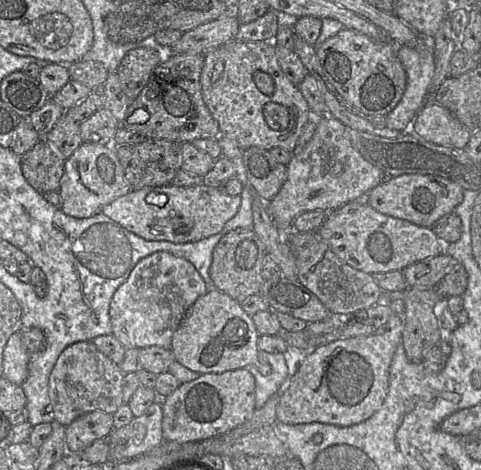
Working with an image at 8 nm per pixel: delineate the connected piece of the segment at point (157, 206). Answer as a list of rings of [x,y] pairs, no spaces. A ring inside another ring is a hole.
[[[168,184],[130,190],[127,194],[103,206],[100,211],[143,239],[187,243],[219,233],[237,213],[240,204],[240,195],[224,194],[218,187],[205,184],[193,186]]]

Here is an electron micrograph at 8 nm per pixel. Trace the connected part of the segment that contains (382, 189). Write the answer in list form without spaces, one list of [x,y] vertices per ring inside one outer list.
[[[404,174],[387,177],[370,190],[364,200],[380,213],[430,228],[442,216],[454,212],[463,200],[463,191],[459,184],[439,176]]]

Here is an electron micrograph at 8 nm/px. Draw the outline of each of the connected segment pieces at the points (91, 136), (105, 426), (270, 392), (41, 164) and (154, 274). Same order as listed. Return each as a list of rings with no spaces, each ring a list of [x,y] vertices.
[[[105,108],[80,123],[82,141],[94,145],[112,145],[118,128],[113,114]]]
[[[95,410],[79,416],[65,426],[67,454],[78,454],[94,441],[107,437],[113,429],[113,414]]]
[[[259,349],[257,357],[260,359],[261,365],[269,364],[271,371],[269,374],[262,374],[252,365],[254,363],[245,367],[255,378],[256,409],[262,407],[274,394],[279,394],[290,377],[284,354],[269,353]]]
[[[45,139],[21,156],[21,170],[29,184],[40,193],[58,191],[66,158]]]
[[[166,251],[152,253],[136,264],[111,299],[112,334],[126,349],[148,346],[168,349],[188,309],[207,292],[204,279],[191,262]]]

